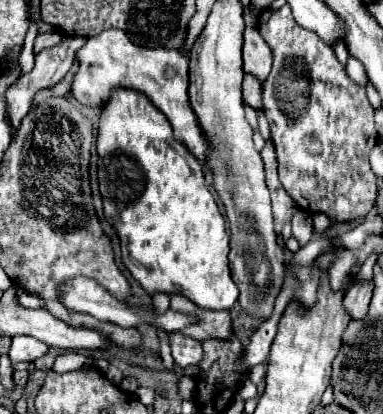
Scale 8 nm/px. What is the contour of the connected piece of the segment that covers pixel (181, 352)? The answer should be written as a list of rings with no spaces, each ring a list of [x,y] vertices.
[[[180,332],[168,334],[168,342],[172,348],[172,358],[180,368],[194,366],[202,360],[202,342],[188,338]]]

